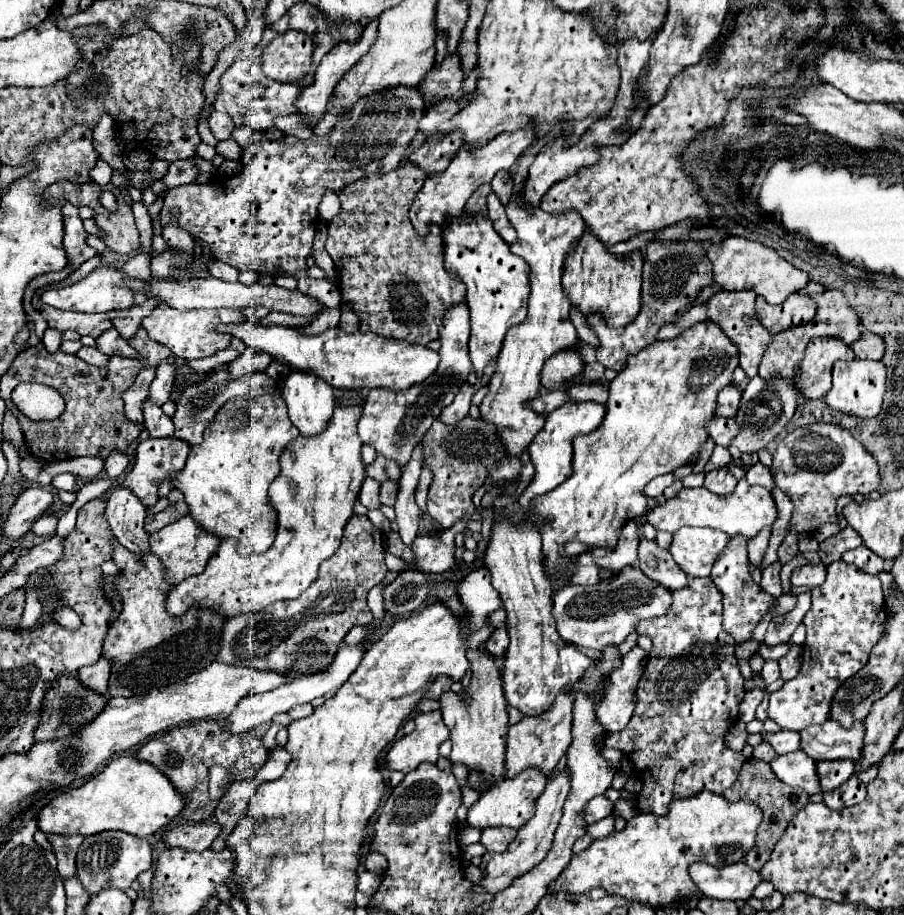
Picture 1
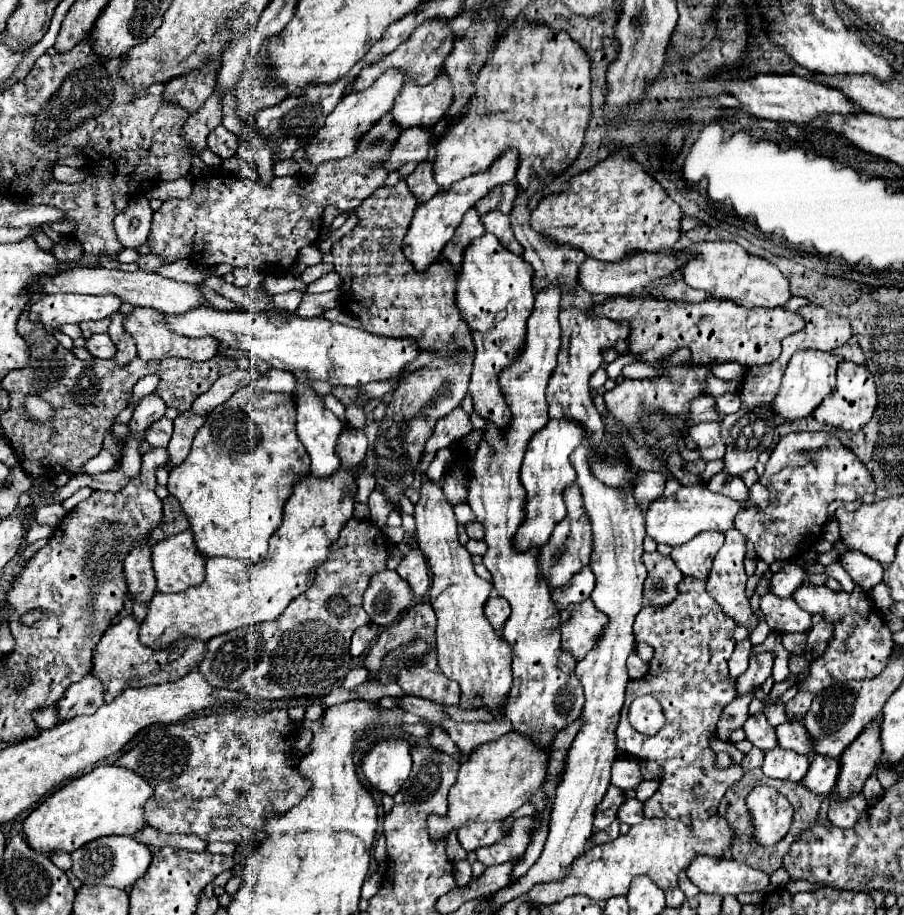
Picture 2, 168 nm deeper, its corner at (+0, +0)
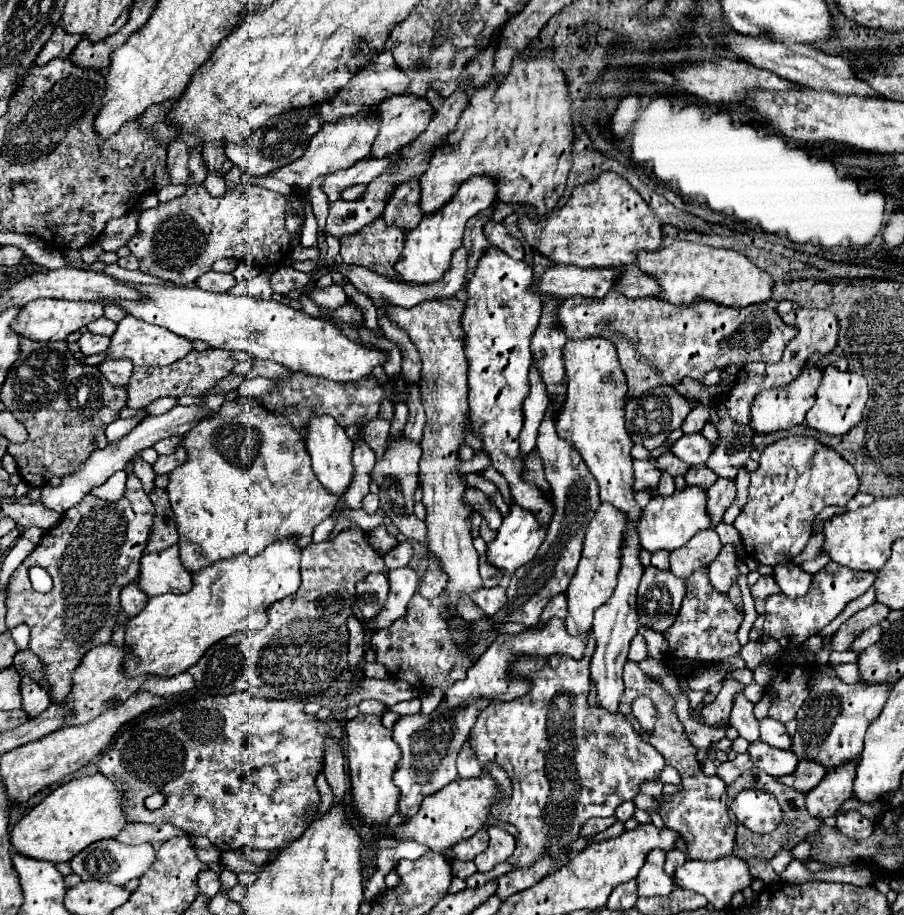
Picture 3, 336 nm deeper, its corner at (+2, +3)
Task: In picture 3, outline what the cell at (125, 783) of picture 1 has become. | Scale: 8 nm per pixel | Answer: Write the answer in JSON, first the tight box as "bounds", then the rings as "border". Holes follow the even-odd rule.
{"bounds":[10,772,128,864],"border":[[[96,772],[92,776],[70,780],[50,792],[36,808],[30,810],[30,814],[26,814],[14,826],[10,840],[14,850],[26,852],[26,856],[58,864],[68,862],[82,848],[100,838],[116,838],[126,822],[128,820],[122,810],[122,794],[108,776]]]}

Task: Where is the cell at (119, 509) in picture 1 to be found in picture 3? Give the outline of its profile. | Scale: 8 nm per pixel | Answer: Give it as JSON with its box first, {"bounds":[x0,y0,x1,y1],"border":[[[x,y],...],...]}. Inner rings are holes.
{"bounds":[120,580,148,616],"border":[[[132,580],[130,584],[126,584],[126,588],[122,588],[120,592],[120,604],[122,604],[122,610],[128,614],[128,616],[136,616],[148,602],[148,596],[138,588],[138,582]]]}

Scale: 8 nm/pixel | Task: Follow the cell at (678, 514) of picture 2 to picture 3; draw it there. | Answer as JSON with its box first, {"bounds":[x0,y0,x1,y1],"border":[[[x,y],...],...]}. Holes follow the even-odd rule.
{"bounds":[638,486,712,552],"border":[[[686,486],[684,490],[676,490],[672,496],[656,496],[648,502],[648,506],[642,510],[642,520],[638,524],[638,536],[642,548],[648,552],[656,550],[676,550],[682,548],[696,532],[710,528],[712,518],[706,510],[706,490],[700,486]]]}

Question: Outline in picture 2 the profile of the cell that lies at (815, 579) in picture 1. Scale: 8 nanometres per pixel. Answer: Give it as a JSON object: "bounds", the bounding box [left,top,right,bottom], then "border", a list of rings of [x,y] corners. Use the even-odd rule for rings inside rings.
{"bounds":[770,563,804,597],"border":[[[784,563],[778,573],[770,577],[770,593],[776,593],[778,597],[790,597],[796,587],[800,587],[804,581],[804,571],[798,563]]]}

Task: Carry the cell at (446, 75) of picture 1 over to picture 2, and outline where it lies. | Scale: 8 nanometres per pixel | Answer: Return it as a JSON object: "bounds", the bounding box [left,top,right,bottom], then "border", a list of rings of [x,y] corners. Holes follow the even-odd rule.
{"bounds":[392,73,452,131],"border":[[[444,73],[424,87],[406,81],[394,101],[392,121],[400,131],[410,127],[422,127],[432,131],[432,127],[442,119],[450,105],[452,85]]]}

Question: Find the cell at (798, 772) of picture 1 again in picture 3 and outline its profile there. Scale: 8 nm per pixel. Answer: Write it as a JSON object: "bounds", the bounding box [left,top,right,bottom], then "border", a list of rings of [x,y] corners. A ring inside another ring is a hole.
{"bounds":[748,740,798,778],"border":[[[762,740],[752,742],[748,748],[748,754],[752,756],[754,764],[760,770],[764,770],[766,774],[772,774],[774,778],[792,774],[798,766],[798,756],[792,750],[778,750],[774,746],[768,746]]]}

